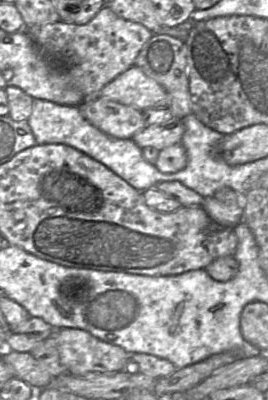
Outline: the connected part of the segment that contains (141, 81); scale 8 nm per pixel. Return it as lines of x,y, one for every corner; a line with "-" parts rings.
136,66
105,85
98,97
108,98
141,111
170,105
170,97
163,87

